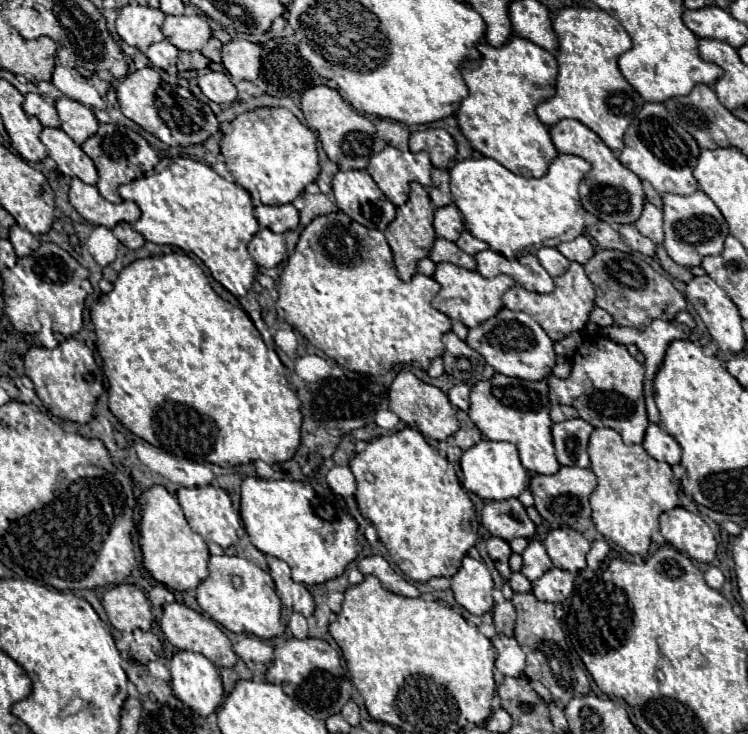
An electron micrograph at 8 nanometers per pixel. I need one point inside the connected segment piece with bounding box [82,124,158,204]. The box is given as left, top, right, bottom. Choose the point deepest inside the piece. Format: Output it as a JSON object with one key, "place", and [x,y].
{"place":[121,155]}

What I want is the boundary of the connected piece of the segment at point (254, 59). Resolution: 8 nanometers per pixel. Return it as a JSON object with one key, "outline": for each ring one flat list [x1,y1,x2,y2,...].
{"outline":[[232,40,222,48,222,64,236,80,256,80,260,74,262,48,248,40]]}

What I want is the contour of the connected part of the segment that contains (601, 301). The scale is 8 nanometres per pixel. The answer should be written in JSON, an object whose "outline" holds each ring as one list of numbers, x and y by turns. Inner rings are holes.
{"outline":[[598,250,592,260,586,262,586,276,596,288,596,306,608,310,614,316,614,324,618,326,632,326,632,328,646,328,652,320,672,320,680,310,686,310,686,298,674,288,674,284,658,274,638,252,618,252,618,250]]}

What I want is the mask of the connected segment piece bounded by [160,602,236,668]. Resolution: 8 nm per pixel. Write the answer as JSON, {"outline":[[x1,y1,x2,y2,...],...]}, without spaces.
{"outline":[[172,602,172,604,166,604,164,606,164,616,160,620,160,628,164,632,164,636,168,638,168,642,180,650,190,650,190,652,200,652,204,654,216,668,222,668,222,666,234,666,236,664,236,654,232,650,232,644,228,640,228,636,220,630,220,626,202,616,200,612,188,608,186,604,182,602]]}

